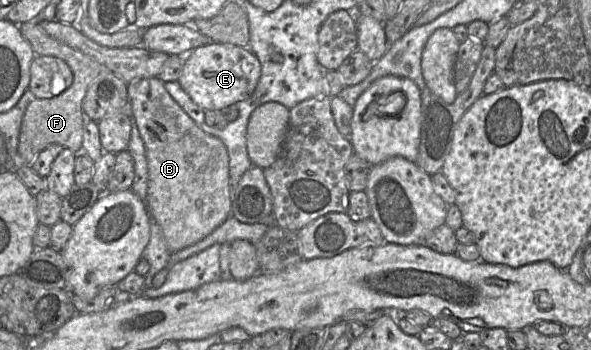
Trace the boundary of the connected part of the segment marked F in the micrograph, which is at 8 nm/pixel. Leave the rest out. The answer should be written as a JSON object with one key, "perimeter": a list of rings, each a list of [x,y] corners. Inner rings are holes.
{"perimeter":[[[39,18],[19,24],[19,29],[36,55],[58,57],[67,63],[73,73],[73,83],[63,93],[49,99],[34,99],[27,106],[17,147],[20,162],[31,165],[37,155],[51,144],[59,144],[74,153],[82,153],[85,117],[82,102],[92,82],[104,71],[104,66],[92,57],[52,38],[40,26]]]}

